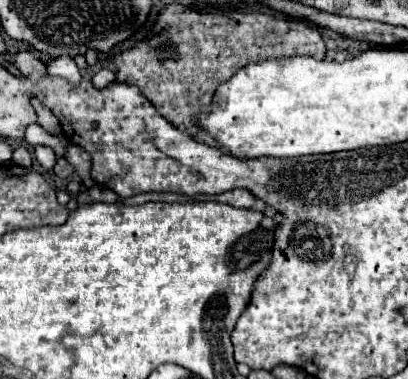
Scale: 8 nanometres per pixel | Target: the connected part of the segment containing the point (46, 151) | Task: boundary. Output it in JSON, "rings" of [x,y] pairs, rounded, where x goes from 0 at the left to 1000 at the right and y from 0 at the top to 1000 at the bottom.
{"rings":[[[93,383],[93,388],[83,393],[83,409],[88,409],[93,430],[98,430],[108,446],[127,446],[137,414],[132,414],[132,398],[127,398],[123,388],[103,388],[103,383]]]}

